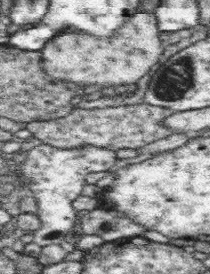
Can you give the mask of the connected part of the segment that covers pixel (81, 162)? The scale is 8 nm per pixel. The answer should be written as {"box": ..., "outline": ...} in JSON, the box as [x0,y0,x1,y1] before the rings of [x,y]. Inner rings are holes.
{"box":[20,143,118,247],"outline":[[[41,143],[27,152],[20,167],[28,180],[31,194],[36,198],[39,209],[36,214],[43,223],[39,230],[33,231],[35,244],[42,247],[65,242],[75,227],[76,211],[73,209],[72,202],[81,195],[81,191],[86,186],[87,174],[108,172],[117,160],[118,156],[115,151],[94,148],[93,146],[65,150]]]}

